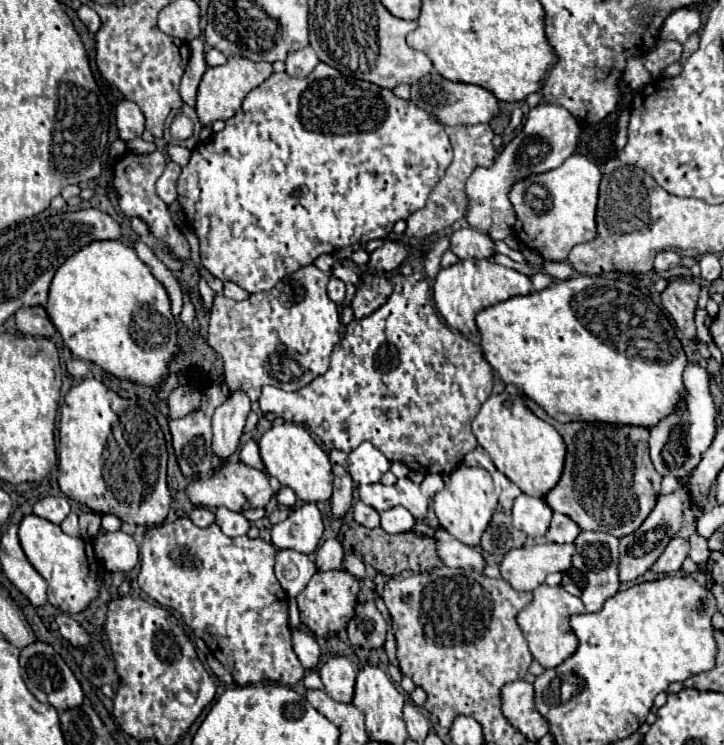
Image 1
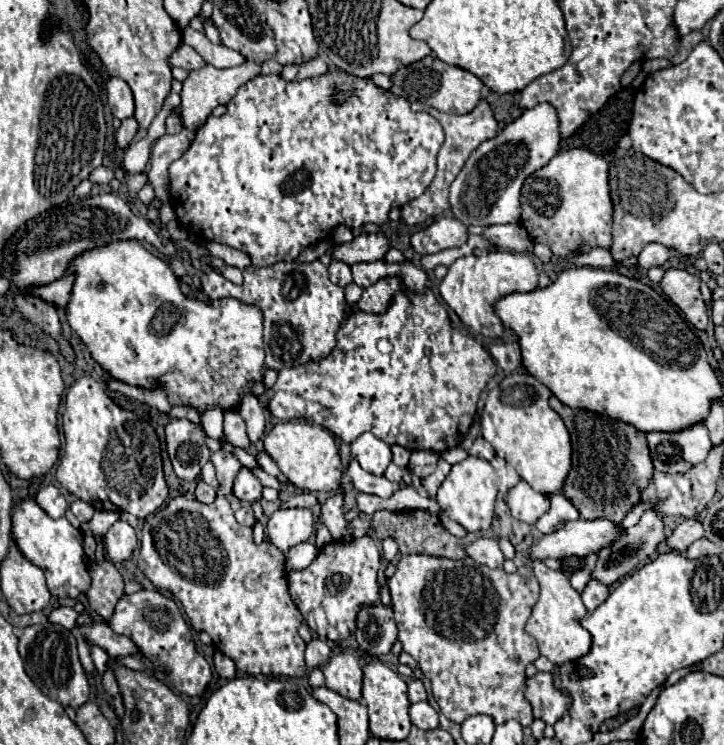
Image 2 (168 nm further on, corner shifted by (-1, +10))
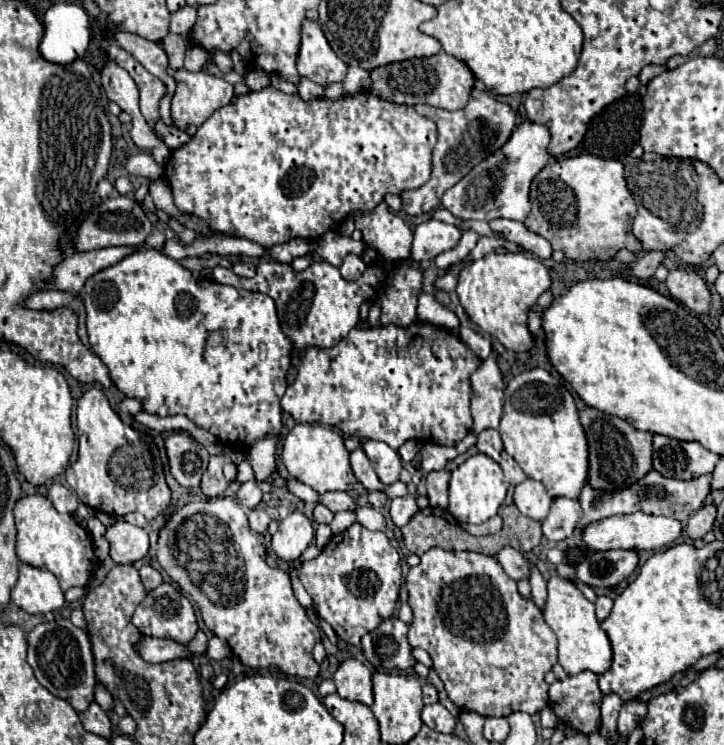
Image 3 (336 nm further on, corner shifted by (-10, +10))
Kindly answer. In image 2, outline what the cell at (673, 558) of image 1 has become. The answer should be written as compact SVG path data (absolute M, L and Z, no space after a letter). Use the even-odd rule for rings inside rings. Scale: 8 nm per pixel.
M688 518L688 520L682 520L676 530L668 536L668 546L680 554L686 552L686 548L696 542L698 538L704 536L704 530L702 530L702 524L696 520L696 518Z

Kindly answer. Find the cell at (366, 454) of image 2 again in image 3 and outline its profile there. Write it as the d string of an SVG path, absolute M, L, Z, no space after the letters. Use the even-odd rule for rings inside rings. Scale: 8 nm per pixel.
M365 440L363 450L383 484L393 484L399 480L399 472L403 466L401 466L401 456L397 450L377 440Z

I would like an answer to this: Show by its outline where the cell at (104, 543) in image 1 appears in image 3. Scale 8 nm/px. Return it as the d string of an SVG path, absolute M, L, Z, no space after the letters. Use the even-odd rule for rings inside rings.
M117 522L107 528L105 538L111 544L111 558L117 564L133 564L141 560L149 550L149 536L143 528L129 522Z

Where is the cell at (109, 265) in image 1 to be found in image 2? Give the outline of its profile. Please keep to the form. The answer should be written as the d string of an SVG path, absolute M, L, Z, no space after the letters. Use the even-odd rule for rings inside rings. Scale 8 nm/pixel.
M122 240L102 248L94 248L78 256L68 272L76 274L66 318L70 328L82 338L92 358L110 372L112 378L138 388L162 388L170 406L188 404L200 414L206 408L220 406L236 410L244 394L252 394L252 386L264 380L264 340L262 310L236 298L220 298L196 302L182 294L178 278L158 256L148 252L136 240Z

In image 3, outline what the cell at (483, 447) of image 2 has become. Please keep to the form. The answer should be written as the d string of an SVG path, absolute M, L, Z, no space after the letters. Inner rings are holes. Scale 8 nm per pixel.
M483 430L479 436L477 436L477 450L487 454L489 458L493 460L501 460L501 452L503 452L503 442L501 442L501 436L497 430Z

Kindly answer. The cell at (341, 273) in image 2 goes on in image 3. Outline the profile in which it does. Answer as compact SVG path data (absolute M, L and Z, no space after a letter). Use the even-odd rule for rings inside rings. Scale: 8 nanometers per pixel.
M349 254L345 260L343 260L343 264L339 266L339 270L341 270L341 276L345 278L345 280L357 280L363 272L365 272L365 262L359 258L359 256L353 256L353 254Z

